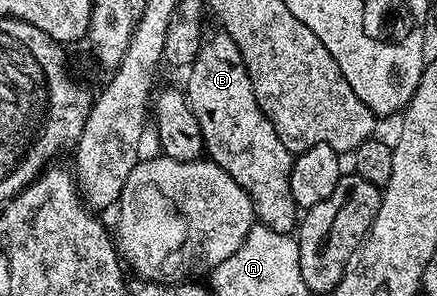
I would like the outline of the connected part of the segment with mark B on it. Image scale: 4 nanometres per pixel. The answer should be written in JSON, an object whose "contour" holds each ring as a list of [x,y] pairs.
{"contour":[[[216,31],[212,37],[210,34],[199,46],[199,53],[186,73],[187,102],[193,115],[197,115],[197,123],[201,123],[206,156],[233,175],[247,192],[258,224],[278,233],[291,233],[297,225],[297,206],[293,191],[289,191],[293,154],[281,143],[265,111],[261,111],[237,43],[228,33]]]}

